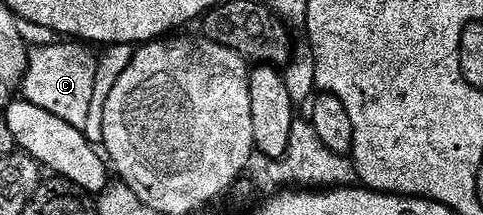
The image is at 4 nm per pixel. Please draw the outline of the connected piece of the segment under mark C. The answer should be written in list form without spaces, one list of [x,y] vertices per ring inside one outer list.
[[[56,40],[53,44],[37,45],[30,53],[29,66],[20,90],[23,99],[46,109],[72,124],[83,125],[89,115],[96,84],[98,56],[89,45],[75,40]]]

